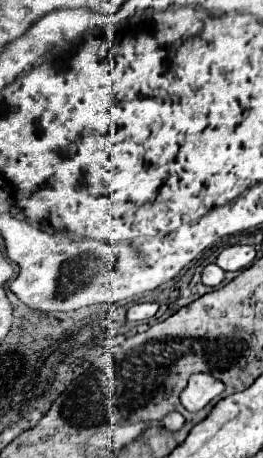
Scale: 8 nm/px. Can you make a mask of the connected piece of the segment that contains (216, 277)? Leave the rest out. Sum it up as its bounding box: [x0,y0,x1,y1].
[201,262,225,288]

